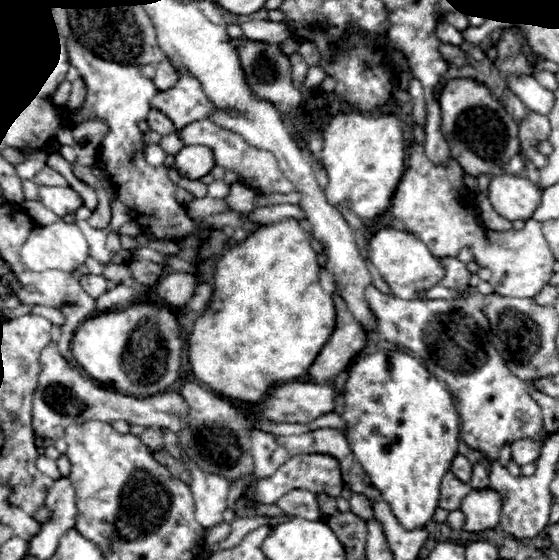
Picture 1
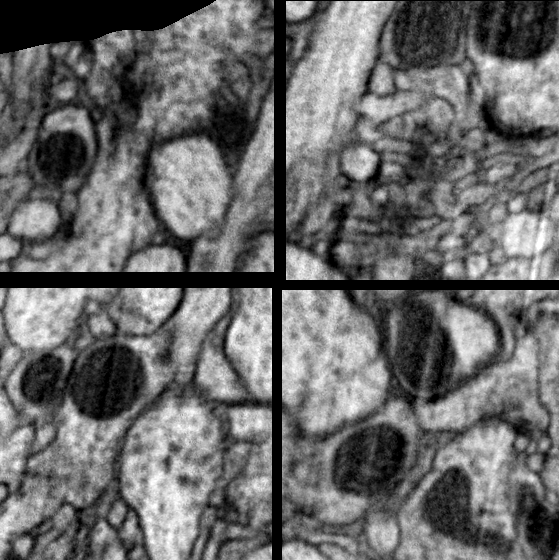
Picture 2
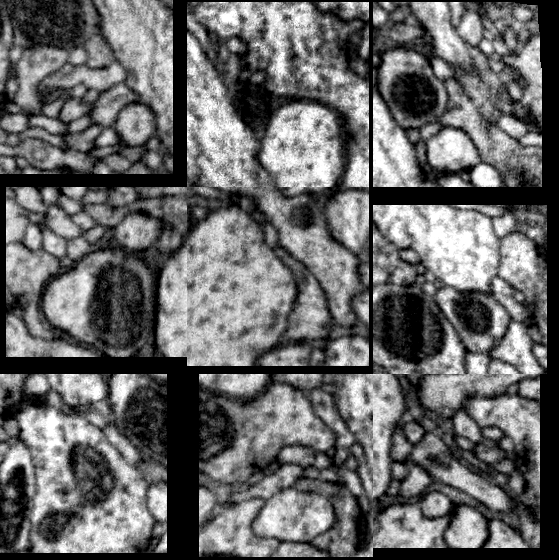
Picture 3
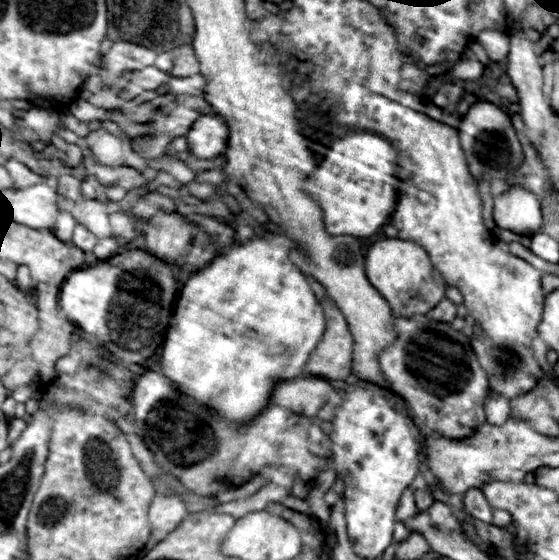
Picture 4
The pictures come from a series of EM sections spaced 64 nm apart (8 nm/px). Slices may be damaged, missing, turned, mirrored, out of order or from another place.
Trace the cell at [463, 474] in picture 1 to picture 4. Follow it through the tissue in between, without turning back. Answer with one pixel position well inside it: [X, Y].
[424, 500]

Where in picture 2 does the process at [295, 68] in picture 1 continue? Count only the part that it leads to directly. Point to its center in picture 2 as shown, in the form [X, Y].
[240, 88]

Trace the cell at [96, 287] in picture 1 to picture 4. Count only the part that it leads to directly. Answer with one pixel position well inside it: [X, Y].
[83, 239]

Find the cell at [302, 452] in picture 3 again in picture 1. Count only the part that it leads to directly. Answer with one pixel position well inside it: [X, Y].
[328, 505]

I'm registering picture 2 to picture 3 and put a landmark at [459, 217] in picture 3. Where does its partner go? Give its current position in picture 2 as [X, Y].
[40, 264]

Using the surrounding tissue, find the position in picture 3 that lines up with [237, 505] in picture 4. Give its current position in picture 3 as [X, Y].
[264, 486]

